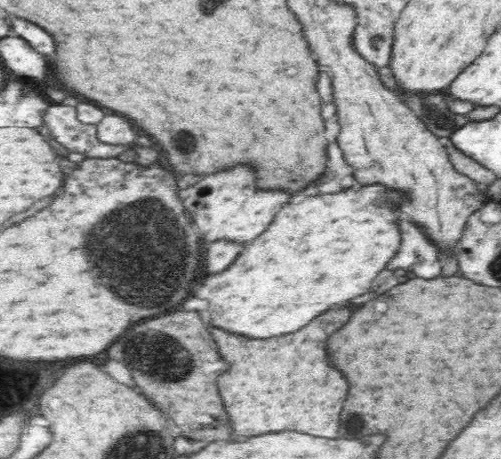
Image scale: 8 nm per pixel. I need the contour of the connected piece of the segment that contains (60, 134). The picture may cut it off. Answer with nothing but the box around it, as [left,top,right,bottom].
[45,103,135,158]

